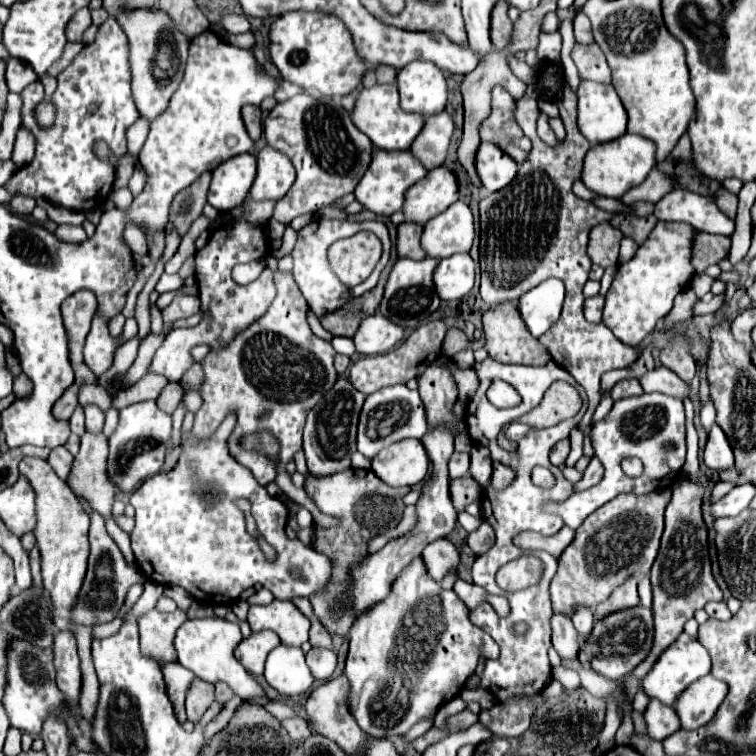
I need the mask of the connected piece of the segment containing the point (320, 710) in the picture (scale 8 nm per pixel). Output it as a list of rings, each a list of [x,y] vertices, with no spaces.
[[[344,676],[332,678],[322,686],[316,686],[314,692],[308,696],[304,710],[308,714],[308,722],[312,724],[314,732],[328,736],[348,754],[356,744],[360,744],[360,728],[356,728],[356,720],[348,716],[346,696],[348,682]]]

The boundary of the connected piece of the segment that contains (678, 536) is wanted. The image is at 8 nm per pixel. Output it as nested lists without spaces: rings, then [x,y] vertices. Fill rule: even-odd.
[[[678,478],[670,488],[672,488],[672,500],[666,506],[666,528],[662,534],[660,552],[650,570],[656,640],[648,658],[632,670],[632,676],[638,678],[640,682],[652,670],[660,654],[682,634],[684,624],[694,616],[694,612],[704,608],[704,604],[710,600],[722,600],[722,590],[718,588],[712,576],[710,552],[708,552],[708,528],[702,516],[704,486],[690,478]]]

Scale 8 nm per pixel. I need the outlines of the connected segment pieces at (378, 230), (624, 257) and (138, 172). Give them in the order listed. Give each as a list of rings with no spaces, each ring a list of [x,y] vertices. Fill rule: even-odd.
[[[316,218],[312,220],[310,224],[306,224],[302,230],[298,230],[298,240],[296,240],[296,246],[292,250],[292,260],[294,260],[294,280],[300,288],[300,292],[304,294],[306,302],[310,304],[310,308],[318,314],[318,318],[324,314],[324,312],[330,312],[330,310],[336,310],[340,308],[340,304],[344,304],[344,300],[348,300],[348,296],[360,296],[368,290],[372,290],[378,282],[378,276],[380,272],[384,270],[384,266],[388,264],[388,258],[390,258],[390,236],[388,236],[388,228],[382,224],[382,222],[348,222],[348,220],[326,220],[326,218]],[[360,230],[370,230],[374,232],[382,246],[384,246],[384,254],[378,262],[378,266],[374,268],[372,276],[368,280],[364,280],[362,284],[356,286],[356,290],[350,292],[348,286],[344,286],[338,276],[334,274],[334,270],[330,268],[330,262],[328,262],[328,248],[332,246],[332,242],[336,240],[342,240],[342,238],[348,238],[348,236],[354,236],[356,232]]]
[[[624,238],[624,240],[622,240],[622,246],[620,246],[620,258],[618,258],[618,262],[620,262],[620,264],[630,262],[630,260],[634,258],[636,250],[638,250],[638,244],[636,244],[632,238]]]
[[[138,166],[138,168],[134,170],[134,176],[130,178],[130,184],[128,184],[128,188],[130,188],[130,192],[132,192],[134,196],[138,196],[138,194],[142,192],[144,184],[146,184],[146,176],[144,176],[144,170]]]

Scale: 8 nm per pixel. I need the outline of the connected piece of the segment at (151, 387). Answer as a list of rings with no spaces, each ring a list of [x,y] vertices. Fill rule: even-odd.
[[[146,374],[132,388],[120,390],[116,394],[116,398],[112,400],[112,404],[116,408],[124,408],[124,406],[130,406],[130,404],[136,404],[136,402],[144,402],[144,400],[158,400],[158,396],[162,394],[162,390],[164,390],[166,384],[168,384],[168,380],[164,376]]]

